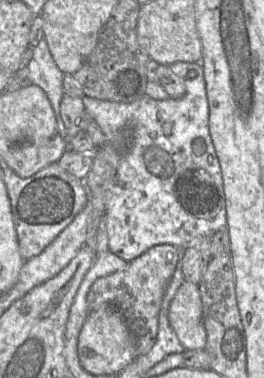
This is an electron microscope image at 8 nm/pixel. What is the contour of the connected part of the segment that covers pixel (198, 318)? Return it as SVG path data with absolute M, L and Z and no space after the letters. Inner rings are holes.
M183 281L179 286L169 305L168 321L185 349L205 348L203 306L196 284Z

